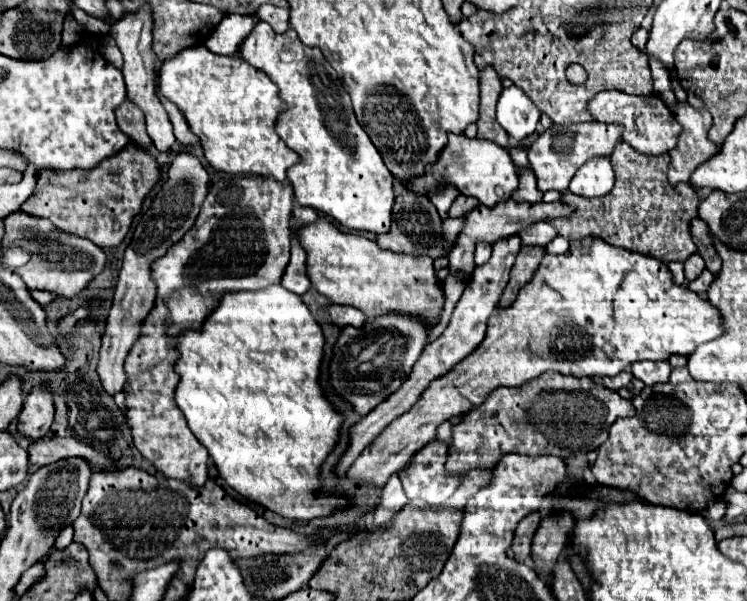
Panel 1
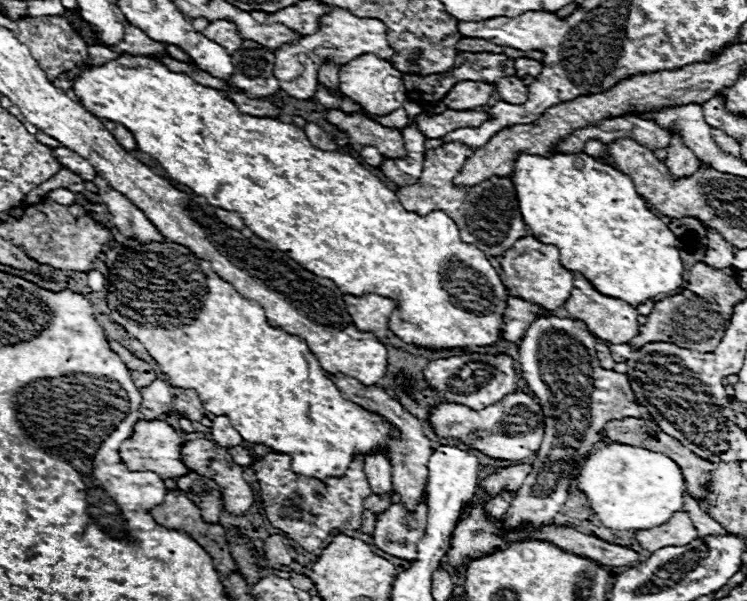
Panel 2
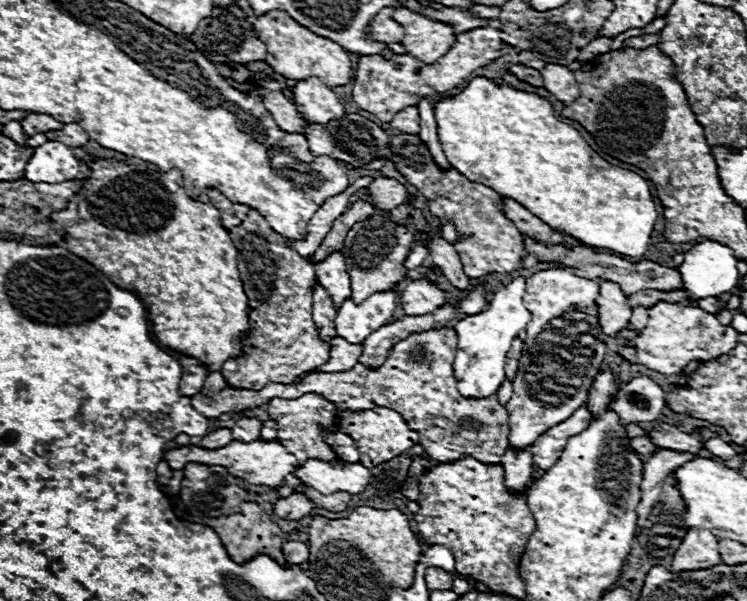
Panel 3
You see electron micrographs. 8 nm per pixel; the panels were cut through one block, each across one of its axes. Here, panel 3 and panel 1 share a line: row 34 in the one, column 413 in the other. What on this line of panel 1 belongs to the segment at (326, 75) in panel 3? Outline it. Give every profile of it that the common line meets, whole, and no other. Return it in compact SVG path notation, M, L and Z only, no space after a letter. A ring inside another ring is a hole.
M318 218L314 224L300 230L300 242L308 254L308 276L312 286L334 304L358 308L370 320L382 314L406 314L428 326L438 324L446 298L430 256L408 256L382 250L374 240L342 234L326 218Z

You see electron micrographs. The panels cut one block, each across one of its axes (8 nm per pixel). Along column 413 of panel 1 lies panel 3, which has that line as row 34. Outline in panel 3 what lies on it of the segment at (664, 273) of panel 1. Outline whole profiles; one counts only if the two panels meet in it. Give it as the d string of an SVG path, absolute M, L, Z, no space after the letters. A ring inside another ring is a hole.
M402 6L396 8L394 20L398 20L406 28L406 40L402 44L408 54L420 58L426 64L434 64L452 48L456 40L456 32L450 24L430 20Z

